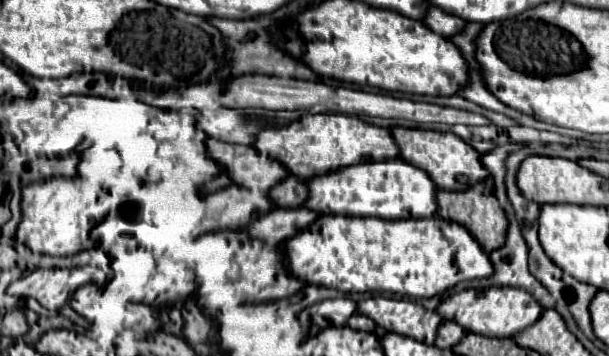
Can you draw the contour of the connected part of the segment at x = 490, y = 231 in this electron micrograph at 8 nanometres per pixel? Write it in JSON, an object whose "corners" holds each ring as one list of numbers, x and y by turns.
{"corners":[[484,180,484,182,480,182,480,184,476,184,476,186,468,188,468,190,462,190,462,192,438,190,436,198,438,198,438,216,442,216,444,220,458,222,464,228,468,228,472,232,472,236,480,244,484,244,482,248,486,248,486,252,494,252,494,250,504,246,506,232,508,232,508,220,506,220,506,214,504,214,502,206,494,198,492,180]]}

